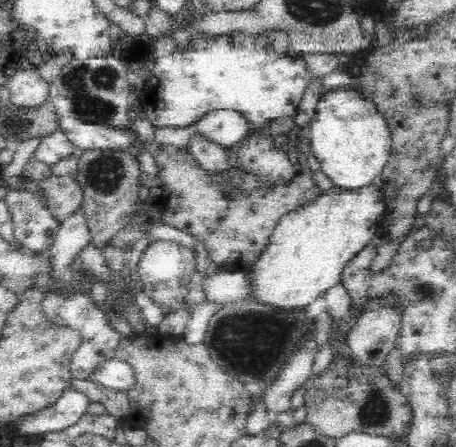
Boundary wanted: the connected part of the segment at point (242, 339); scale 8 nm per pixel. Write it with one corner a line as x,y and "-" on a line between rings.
252,296
238,303
216,307
207,322
201,343
206,347
212,362
217,364
230,378
239,379
244,384
258,384
258,382
272,384
284,372
292,356
302,351
306,344
315,342
316,328
318,328
318,320
310,316
308,305
282,308

